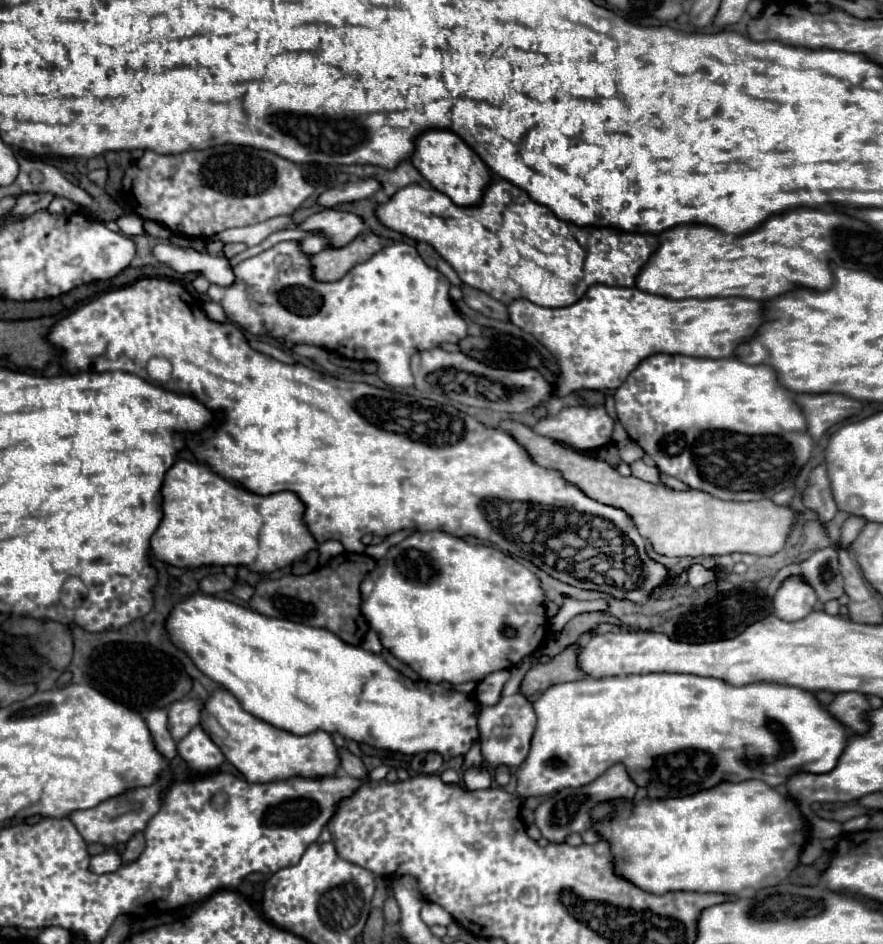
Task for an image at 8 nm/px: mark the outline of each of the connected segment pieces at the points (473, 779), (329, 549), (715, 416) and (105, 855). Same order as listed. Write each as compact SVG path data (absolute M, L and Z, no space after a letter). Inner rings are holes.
M486 768L464 772L464 786L468 790L482 790L492 784L492 774Z
M322 542L320 548L318 548L318 554L320 554L318 564L324 566L330 558L334 558L334 556L338 556L342 552L344 552L344 546L340 542Z
M654 354L654 356L646 358L628 376L628 380L622 384L622 388L616 390L614 400L616 400L616 414L618 414L620 422L622 422L622 426L626 428L628 436L642 446L642 450L656 462L658 470L662 470L662 472L666 472L666 474L682 480L690 488L702 490L702 492L712 494L714 498L720 498L720 500L742 500L742 502L750 502L750 500L772 498L782 488L792 486L792 482L796 480L796 474L804 468L804 464L808 464L808 460L812 456L812 450L814 450L814 440L808 434L808 426L806 426L804 412L796 404L796 394L790 392L788 388L784 388L778 382L776 370L772 370L772 366L748 366L748 364L740 362L738 358L710 360L710 358L688 358L688 356L680 356L680 354L676 354L676 356L670 356L670 354Z
M106 850L90 860L90 870L96 874L106 874L106 872L116 872L122 866L122 858L116 850Z

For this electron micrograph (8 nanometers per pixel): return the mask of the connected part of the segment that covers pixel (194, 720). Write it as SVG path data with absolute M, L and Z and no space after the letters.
M196 698L178 700L168 708L168 728L172 730L172 738L184 738L202 718L204 702Z

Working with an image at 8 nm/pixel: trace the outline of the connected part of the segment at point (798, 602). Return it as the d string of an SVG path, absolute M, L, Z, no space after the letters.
M788 578L774 594L774 614L784 622L796 622L806 618L816 602L816 592L810 586L804 586L800 578Z

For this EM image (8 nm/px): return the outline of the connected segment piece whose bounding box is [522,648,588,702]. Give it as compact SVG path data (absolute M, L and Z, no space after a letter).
M566 648L562 654L554 656L548 664L534 666L524 676L524 682L522 682L522 692L526 694L526 698L534 702L554 684L586 678L588 674L582 672L578 664L578 654L580 654L580 648Z

